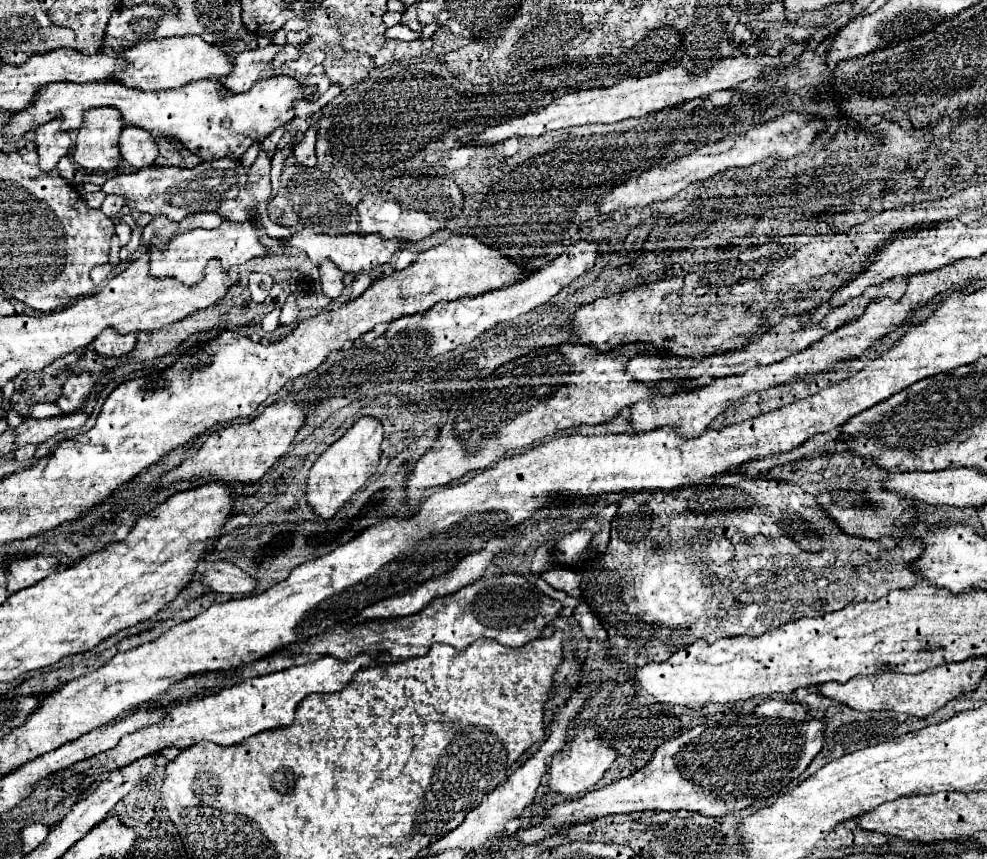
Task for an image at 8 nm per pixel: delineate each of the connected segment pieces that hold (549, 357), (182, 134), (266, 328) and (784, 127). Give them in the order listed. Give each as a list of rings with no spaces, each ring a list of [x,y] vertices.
[[[568,341],[534,349],[500,365],[490,377],[482,379],[476,389],[440,397],[440,435],[438,441],[418,459],[406,481],[412,491],[412,499],[408,493],[408,505],[414,507],[428,487],[448,485],[452,479],[458,479],[468,471],[486,469],[512,449],[528,447],[546,435],[568,431],[582,423],[604,423],[626,405],[690,387],[690,383],[668,381],[662,381],[656,387],[646,387],[630,379],[624,373],[624,363],[642,351],[658,353],[650,345],[624,345],[600,353]]]
[[[276,75],[260,79],[250,91],[230,93],[218,83],[218,79],[202,79],[188,83],[180,89],[170,91],[140,91],[130,89],[116,79],[100,83],[52,83],[40,91],[34,105],[26,111],[18,111],[16,117],[4,127],[10,141],[22,137],[26,131],[60,117],[64,129],[72,131],[84,123],[84,113],[92,107],[116,107],[128,125],[136,125],[154,135],[172,135],[186,145],[194,155],[208,161],[212,157],[236,157],[240,159],[246,149],[256,141],[264,139],[276,127],[286,125],[292,117],[292,101],[306,99],[314,89],[300,91],[300,83],[294,77]]]
[[[276,308],[270,313],[266,314],[262,319],[262,329],[266,333],[272,333],[279,326],[279,317],[281,309]]]
[[[786,113],[782,117],[768,121],[768,123],[752,127],[750,131],[746,131],[742,135],[728,135],[712,145],[698,147],[692,155],[688,155],[672,165],[654,167],[640,177],[630,177],[624,183],[618,183],[612,191],[608,191],[606,195],[602,195],[598,199],[600,213],[612,213],[620,207],[644,207],[652,201],[666,201],[666,199],[674,197],[678,191],[686,189],[692,181],[712,177],[720,171],[730,169],[730,167],[748,167],[748,165],[758,163],[758,161],[768,159],[768,157],[774,157],[774,159],[794,157],[798,153],[804,153],[810,147],[816,133],[822,129],[824,129],[822,119],[812,119],[804,113]]]

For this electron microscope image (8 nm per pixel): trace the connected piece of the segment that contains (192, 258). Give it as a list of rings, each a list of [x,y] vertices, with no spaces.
[[[224,221],[224,225],[216,229],[192,229],[182,233],[180,237],[172,237],[164,251],[150,253],[150,273],[156,277],[178,277],[184,285],[200,281],[204,275],[204,265],[208,259],[220,259],[224,269],[246,263],[254,257],[268,255],[268,247],[260,243],[260,229],[252,221],[232,223]]]

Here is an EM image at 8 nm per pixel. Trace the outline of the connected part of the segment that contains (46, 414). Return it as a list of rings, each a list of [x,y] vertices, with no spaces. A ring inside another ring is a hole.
[[[40,403],[40,405],[34,405],[32,411],[28,413],[28,417],[36,417],[36,419],[50,419],[50,417],[60,417],[64,415],[60,411],[58,405],[50,405],[50,403]]]

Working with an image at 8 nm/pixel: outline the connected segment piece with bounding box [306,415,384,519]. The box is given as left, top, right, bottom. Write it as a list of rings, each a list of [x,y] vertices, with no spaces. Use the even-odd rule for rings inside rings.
[[[372,415],[360,417],[336,443],[332,443],[312,465],[308,477],[306,497],[312,509],[322,517],[330,519],[338,513],[338,509],[350,499],[354,491],[358,491],[368,477],[372,477],[378,469],[380,461],[380,443],[382,443],[382,423]]]

